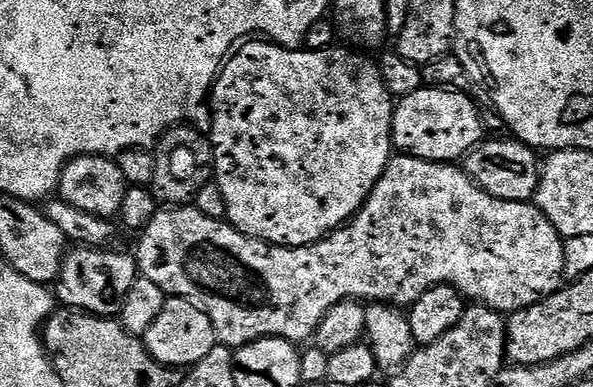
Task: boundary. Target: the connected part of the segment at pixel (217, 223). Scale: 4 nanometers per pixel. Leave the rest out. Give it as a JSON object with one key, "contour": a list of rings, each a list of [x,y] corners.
{"contour":[[[402,153],[396,154],[388,163],[385,173],[369,193],[365,205],[351,221],[338,227],[332,235],[326,235],[321,241],[310,243],[308,247],[278,247],[260,239],[251,239],[222,219],[205,217],[205,213],[201,213],[193,205],[175,205],[170,209],[159,210],[153,217],[153,221],[149,221],[149,225],[143,228],[138,239],[138,274],[144,279],[153,281],[153,285],[161,285],[161,289],[169,297],[190,299],[191,302],[198,303],[213,321],[218,342],[222,346],[232,349],[243,347],[246,343],[252,343],[258,339],[288,339],[291,343],[299,345],[302,344],[302,339],[310,340],[314,336],[316,329],[319,328],[325,317],[325,313],[329,313],[329,309],[333,305],[344,303],[347,299],[353,299],[367,303],[390,303],[400,309],[407,309],[418,301],[421,293],[434,287],[456,287],[459,294],[468,300],[478,301],[482,306],[492,307],[500,313],[520,311],[529,305],[537,305],[545,297],[560,291],[565,286],[565,276],[567,275],[565,267],[566,242],[549,221],[549,217],[545,217],[545,213],[540,207],[536,207],[534,202],[503,201],[475,184],[463,171],[462,166],[455,163],[434,163],[428,159],[418,159]]]}

